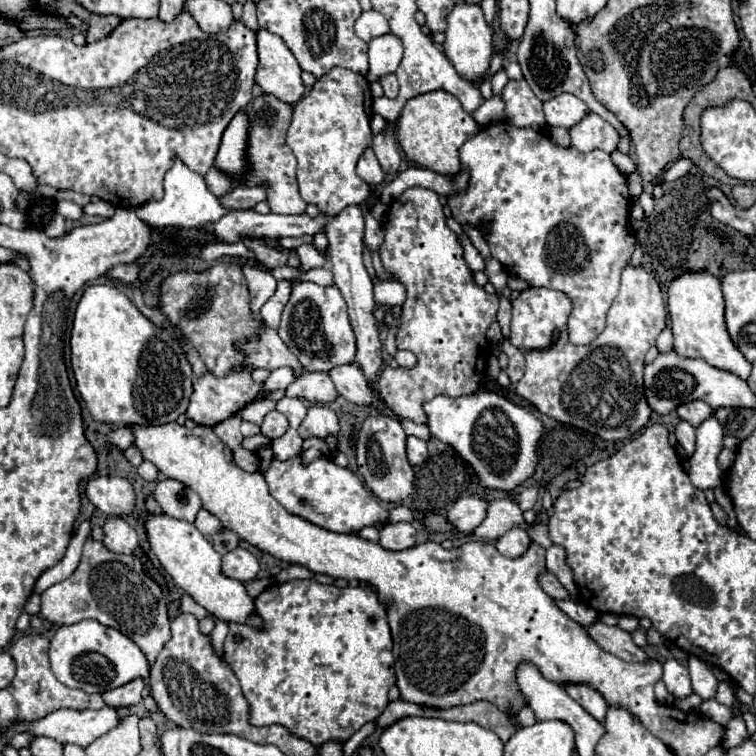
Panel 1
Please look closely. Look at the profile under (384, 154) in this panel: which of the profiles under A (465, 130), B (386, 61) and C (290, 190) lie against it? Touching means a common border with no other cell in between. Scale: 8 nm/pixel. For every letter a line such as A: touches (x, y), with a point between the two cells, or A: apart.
A: touches (395, 137)
B: apart
C: apart

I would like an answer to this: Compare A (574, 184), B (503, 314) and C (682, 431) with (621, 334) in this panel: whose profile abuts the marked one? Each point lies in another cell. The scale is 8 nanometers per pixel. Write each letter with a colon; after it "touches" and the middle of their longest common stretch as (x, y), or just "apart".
A: touches (572, 307)
B: touches (511, 310)
C: apart

